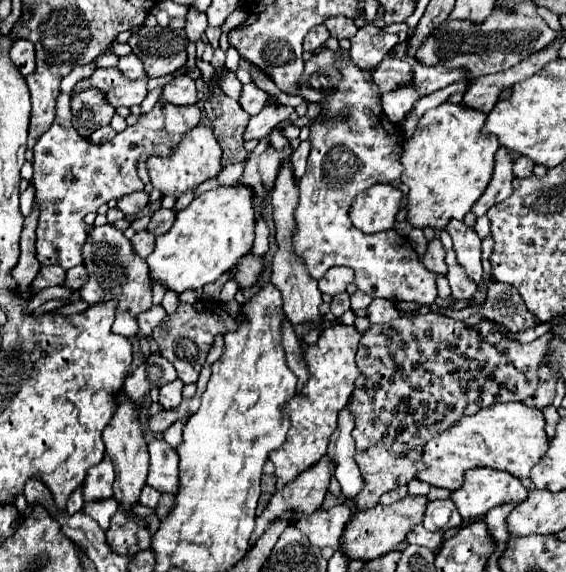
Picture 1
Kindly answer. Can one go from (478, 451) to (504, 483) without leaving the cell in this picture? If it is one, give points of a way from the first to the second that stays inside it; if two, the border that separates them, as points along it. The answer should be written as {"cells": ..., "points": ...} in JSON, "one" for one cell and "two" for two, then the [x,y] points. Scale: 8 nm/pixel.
{"cells":"two","points":[[452,492],[463,485],[465,471],[475,468],[490,467],[497,471],[506,471],[521,480]]}

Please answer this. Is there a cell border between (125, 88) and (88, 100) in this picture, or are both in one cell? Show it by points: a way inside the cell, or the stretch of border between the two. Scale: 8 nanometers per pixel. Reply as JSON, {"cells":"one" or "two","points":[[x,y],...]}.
{"cells":"two","points":[[72,96],[75,96],[78,92],[86,91],[88,88],[97,88],[105,96],[105,101],[116,109]]}

